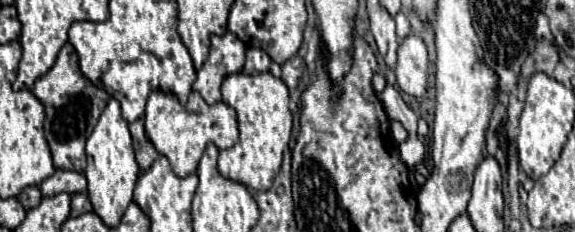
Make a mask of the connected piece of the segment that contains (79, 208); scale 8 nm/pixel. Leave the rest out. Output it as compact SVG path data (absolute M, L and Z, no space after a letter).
M79 192L79 194L73 194L73 200L71 200L71 216L81 216L85 212L91 212L91 200L87 194Z

